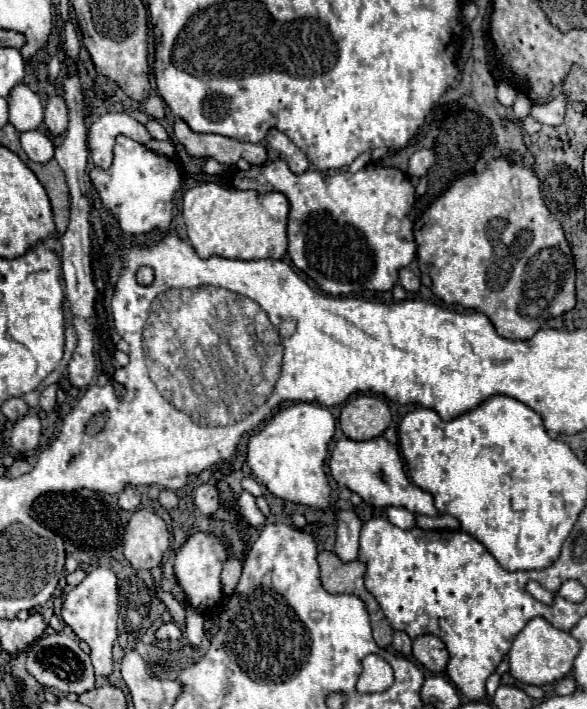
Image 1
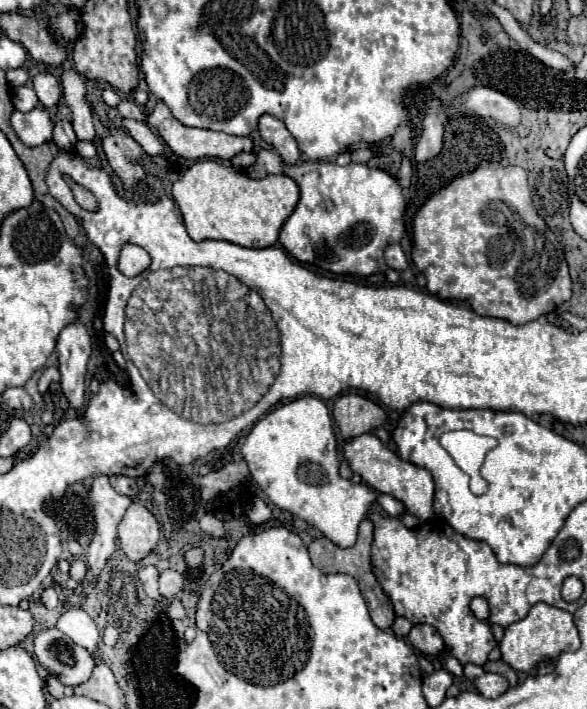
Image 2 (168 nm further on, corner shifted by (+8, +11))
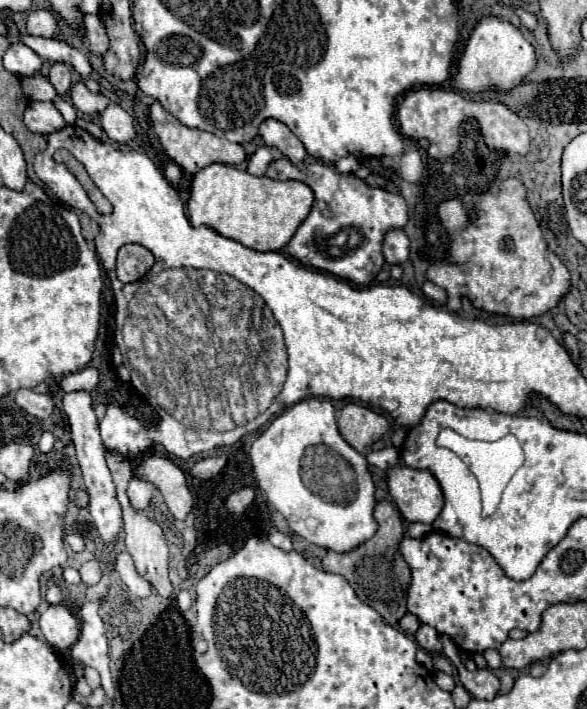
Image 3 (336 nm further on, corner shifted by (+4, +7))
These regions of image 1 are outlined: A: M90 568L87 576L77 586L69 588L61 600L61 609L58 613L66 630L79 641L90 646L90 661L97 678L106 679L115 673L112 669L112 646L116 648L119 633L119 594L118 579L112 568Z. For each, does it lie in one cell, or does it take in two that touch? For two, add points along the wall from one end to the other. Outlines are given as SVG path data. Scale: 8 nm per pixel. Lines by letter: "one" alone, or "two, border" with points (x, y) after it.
A: one

